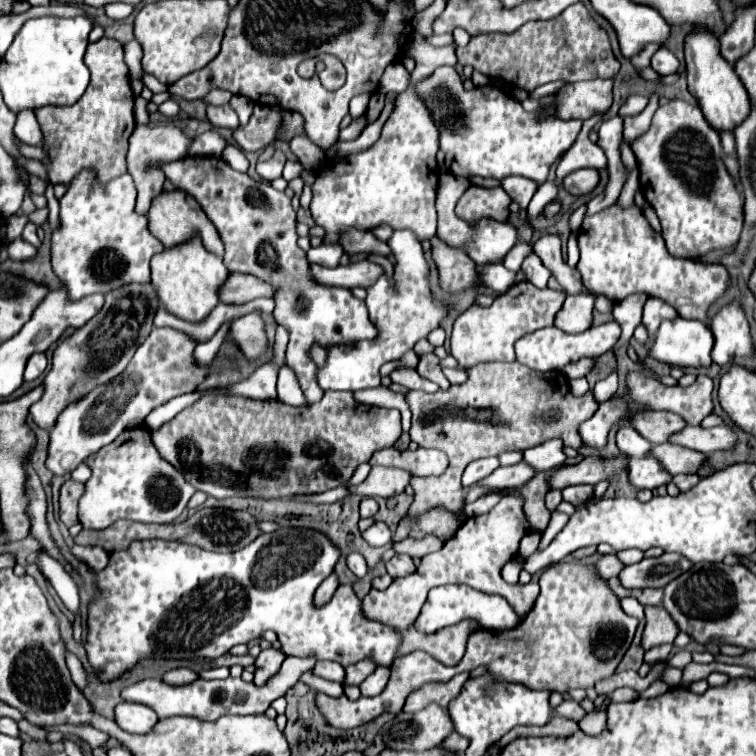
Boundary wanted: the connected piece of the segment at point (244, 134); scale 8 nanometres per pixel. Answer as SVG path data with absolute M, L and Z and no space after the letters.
M270 106L270 112L266 118L252 116L246 128L234 130L234 138L240 144L240 148L246 152L258 152L266 148L274 140L276 128L280 128L282 114L284 110L280 106Z

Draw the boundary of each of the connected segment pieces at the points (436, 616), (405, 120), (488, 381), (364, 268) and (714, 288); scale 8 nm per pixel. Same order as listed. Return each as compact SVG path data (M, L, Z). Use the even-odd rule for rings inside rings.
M440 586L430 592L420 616L416 618L414 630L424 632L424 634L434 634L440 628L454 626L462 620L474 620L482 628L500 630L500 628L514 628L520 622L520 616L514 612L514 608L502 596L488 596L470 586Z
M402 92L398 106L388 116L382 128L380 140L354 156L342 160L326 160L326 166L312 184L314 196L310 204L312 218L318 226L326 230L326 242L338 242L338 232L344 228L372 230L380 224L390 224L394 230L412 230L420 240L430 240L436 234L436 184L439 182L440 169L437 163L438 136L436 126L428 120L428 108L420 104L420 98L414 92Z
M488 362L468 368L468 376L468 382L450 386L448 390L438 390L434 394L406 394L406 402L412 410L410 438L422 448L444 450L450 464L444 476L412 478L410 486L414 490L414 502L394 532L400 534L400 540L410 534L410 518L418 518L438 506L448 508L450 512L462 508L460 476L470 462L484 456L496 456L502 450L532 448L552 438L562 438L564 446L580 450L584 442L578 438L576 424L592 418L598 410L598 402L590 390L578 398L570 394L568 380L566 376L562 378L562 372L542 374L516 362ZM548 408L560 408L564 416L560 416L560 420L552 420L552 424L536 424L536 420L530 418L536 416L536 412L548 412Z
M356 262L350 266L336 266L326 268L318 264L310 264L310 278L320 286L338 286L338 288L368 288L368 284L374 284L378 276L384 270L378 264L372 262Z
M610 206L604 212L598 212L596 216L584 218L582 228L578 232L578 246L580 246L580 262L576 268L582 274L584 292L582 294L568 294L564 306L556 314L556 322L554 322L556 328L560 328L568 334L584 332L592 324L592 308L594 308L596 296L606 296L612 302L620 302L630 294L646 294L652 298L660 298L660 300L668 302L680 316L696 318L696 320L704 322L706 326L710 326L708 308L716 300L720 300L726 294L726 290L730 288L730 274L724 266L704 264L704 262L684 260L684 258L672 256L668 252L662 236L658 232L654 232L654 228L648 224L644 214L636 206L628 208L628 210L622 210L618 206Z

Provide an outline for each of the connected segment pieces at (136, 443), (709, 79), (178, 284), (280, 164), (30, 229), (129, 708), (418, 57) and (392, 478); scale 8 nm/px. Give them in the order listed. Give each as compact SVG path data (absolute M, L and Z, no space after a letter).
M144 426L124 430L112 444L88 458L92 478L86 482L86 492L80 498L78 518L84 528L102 530L116 520L170 524L186 508L190 496L196 492L184 476L172 468L154 448L150 432Z
M694 28L694 32L686 36L684 52L688 90L698 100L704 118L718 132L734 132L734 128L742 124L750 114L750 96L736 76L734 68L720 56L720 42L716 40L716 36L708 36L708 32L704 32L702 28Z
M200 240L168 248L152 258L152 286L156 288L160 306L186 322L204 322L220 304L220 288L226 284L230 272L218 256L204 250Z
M276 150L274 156L272 156L270 160L264 160L264 162L258 160L258 164L256 164L256 172L258 172L264 180L272 182L272 180L276 180L276 178L282 176L282 168L284 168L284 164L286 164L286 156L284 156L284 152L282 152L282 150Z
M28 222L28 224L26 224L26 228L22 230L22 238L24 238L26 242L30 242L32 246L36 246L36 248L40 248L40 246L42 246L37 235L37 226L31 222Z
M120 702L116 706L116 724L130 734L146 734L158 722L156 712L144 704Z
M416 32L416 36L412 36L412 44L408 44L406 54L410 54L416 60L412 80L422 80L424 76L430 76L442 64L456 64L458 62L454 48L450 48L450 46L436 48L436 46L424 44L424 36L420 36L418 32Z
M374 466L372 474L360 482L360 484L346 484L344 488L350 494L358 496L370 496L370 498L390 498L396 494L402 494L404 488L410 482L410 472L400 468L386 468L386 466Z

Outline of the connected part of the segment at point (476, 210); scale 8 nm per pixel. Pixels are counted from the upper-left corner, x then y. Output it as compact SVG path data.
M470 186L462 198L458 200L458 216L462 220L478 220L478 218L496 218L500 222L508 220L508 204L510 196L502 188L482 188L482 186Z

